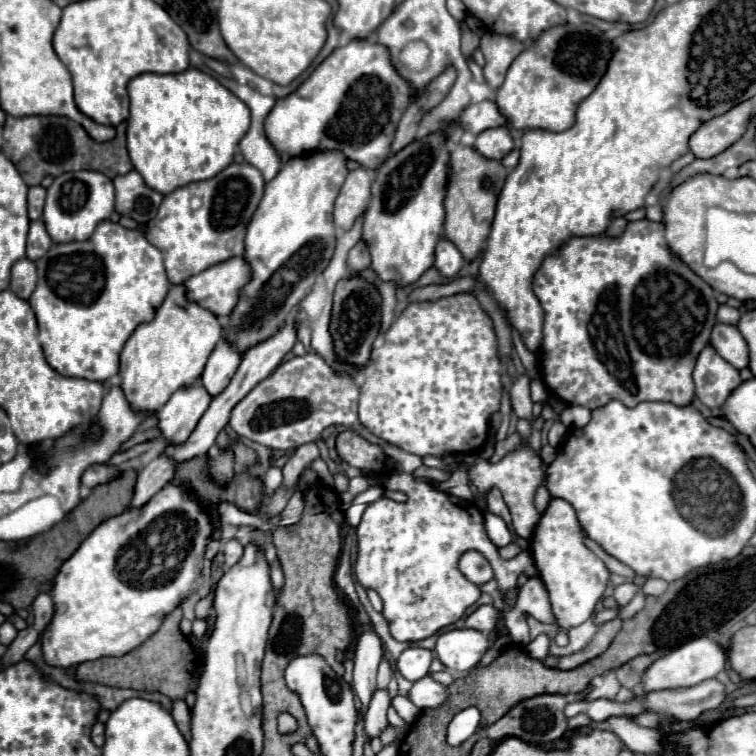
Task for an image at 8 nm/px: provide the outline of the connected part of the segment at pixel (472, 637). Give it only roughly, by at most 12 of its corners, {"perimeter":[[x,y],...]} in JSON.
{"perimeter":[[459,628],[439,636],[435,654],[449,670],[469,672],[489,640]]}

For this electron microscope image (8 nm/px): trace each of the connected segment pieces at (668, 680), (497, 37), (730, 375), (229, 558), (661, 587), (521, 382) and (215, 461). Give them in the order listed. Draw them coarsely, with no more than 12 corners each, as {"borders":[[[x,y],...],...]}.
{"borders":[[[707,636],[655,660],[639,690],[679,690],[715,678],[727,654]],[[487,32],[481,38],[485,80],[503,84],[523,42]],[[707,344],[693,370],[695,396],[721,408],[743,382]],[[233,538],[225,544],[225,568],[243,556],[243,546]],[[649,578],[643,592],[661,596],[667,590],[667,582],[661,578]],[[529,376],[511,386],[511,406],[523,420],[533,420]],[[231,450],[209,456],[213,480],[225,486],[233,478]]]}

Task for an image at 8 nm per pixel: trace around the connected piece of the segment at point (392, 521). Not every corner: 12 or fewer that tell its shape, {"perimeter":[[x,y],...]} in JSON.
{"perimeter":[[399,470],[367,504],[355,576],[395,640],[419,642],[479,600],[477,550],[515,604],[537,570],[501,560],[475,502]]}

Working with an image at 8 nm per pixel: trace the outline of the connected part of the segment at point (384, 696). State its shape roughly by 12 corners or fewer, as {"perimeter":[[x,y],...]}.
{"perimeter":[[375,690],[365,714],[365,732],[379,736],[387,726],[391,698]]}

